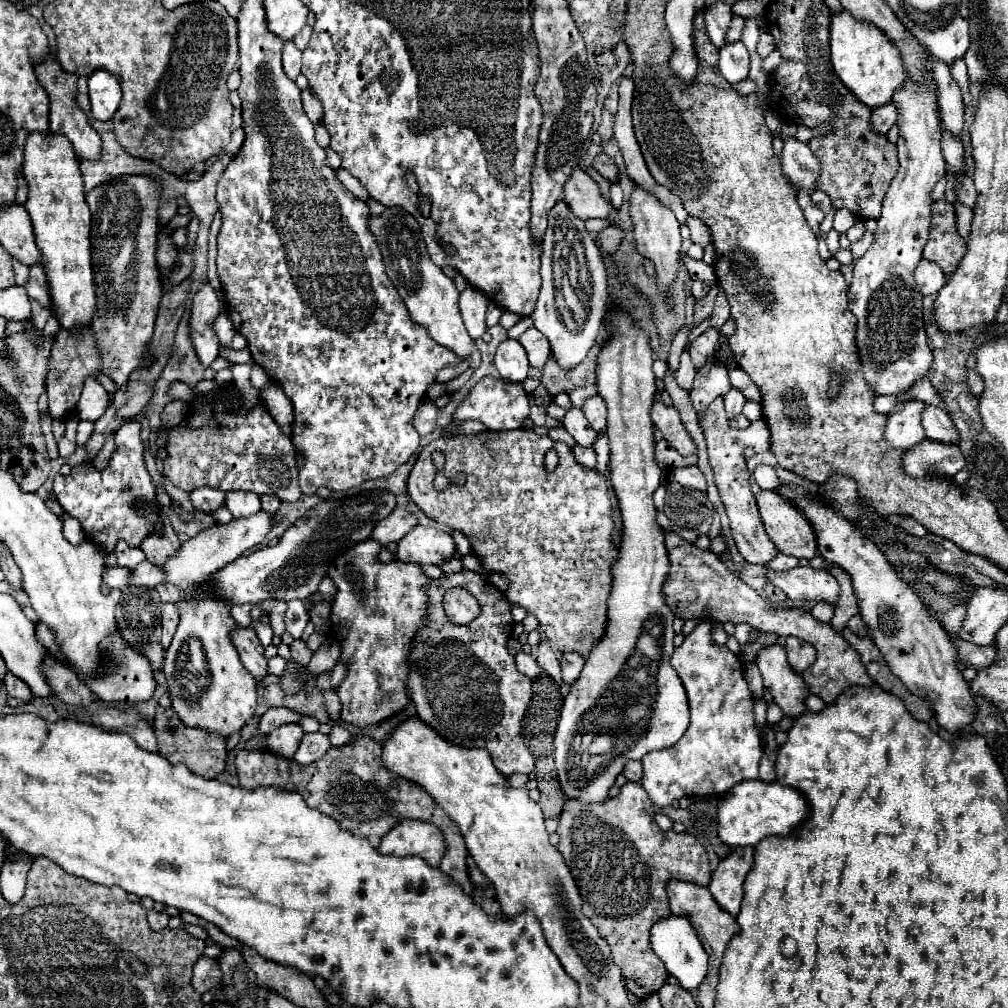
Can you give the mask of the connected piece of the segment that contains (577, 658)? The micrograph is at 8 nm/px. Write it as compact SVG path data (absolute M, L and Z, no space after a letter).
M569 652L569 654L561 654L559 662L561 662L561 670L563 670L563 682L571 686L577 680L577 676L581 674L585 658L577 652Z

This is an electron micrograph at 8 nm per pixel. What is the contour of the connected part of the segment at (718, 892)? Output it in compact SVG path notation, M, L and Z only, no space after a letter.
M747 846L739 848L737 852L721 860L717 870L713 872L709 890L715 902L731 916L739 914L739 906L743 900L743 882L751 866L753 866L753 848Z

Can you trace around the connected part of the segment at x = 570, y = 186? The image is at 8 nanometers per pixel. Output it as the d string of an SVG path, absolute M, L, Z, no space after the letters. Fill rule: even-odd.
M579 166L573 168L569 180L565 182L561 200L581 220L607 218L609 212L613 210L611 202L601 196L599 186L593 182L593 178L583 168L579 168Z

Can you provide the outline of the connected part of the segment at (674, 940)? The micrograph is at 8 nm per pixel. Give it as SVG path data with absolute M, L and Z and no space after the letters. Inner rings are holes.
M669 916L663 922L657 922L651 930L651 944L657 956L665 962L665 968L671 976L679 980L685 990L695 990L707 972L707 954L693 930L693 926L683 916Z

